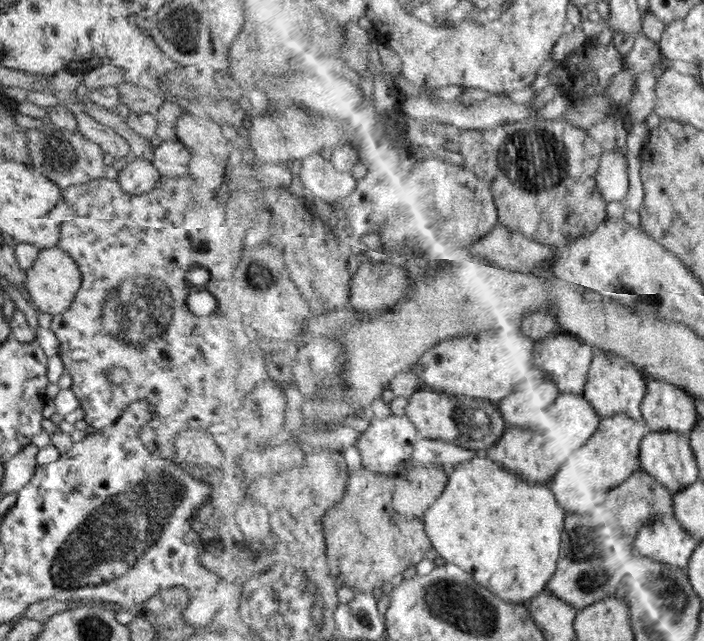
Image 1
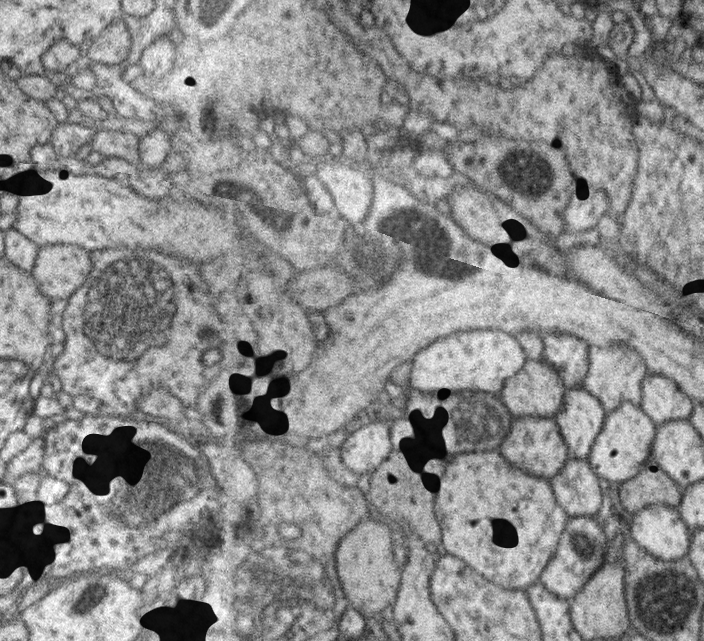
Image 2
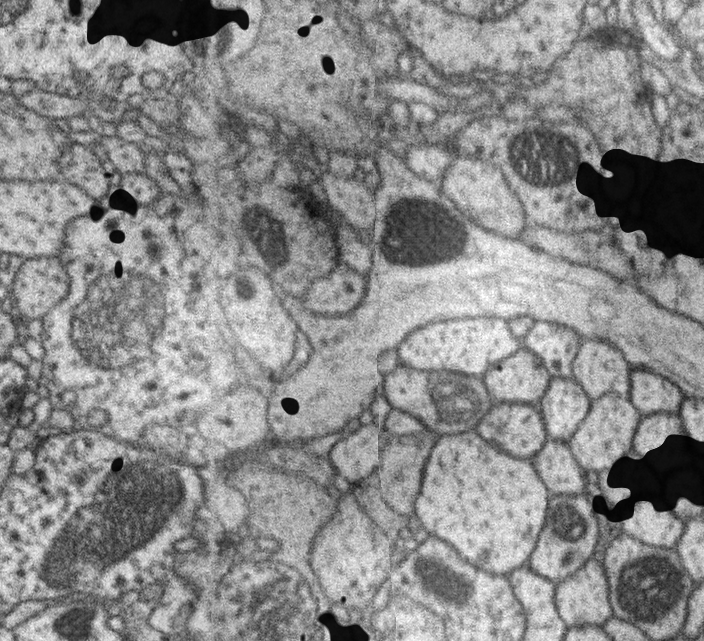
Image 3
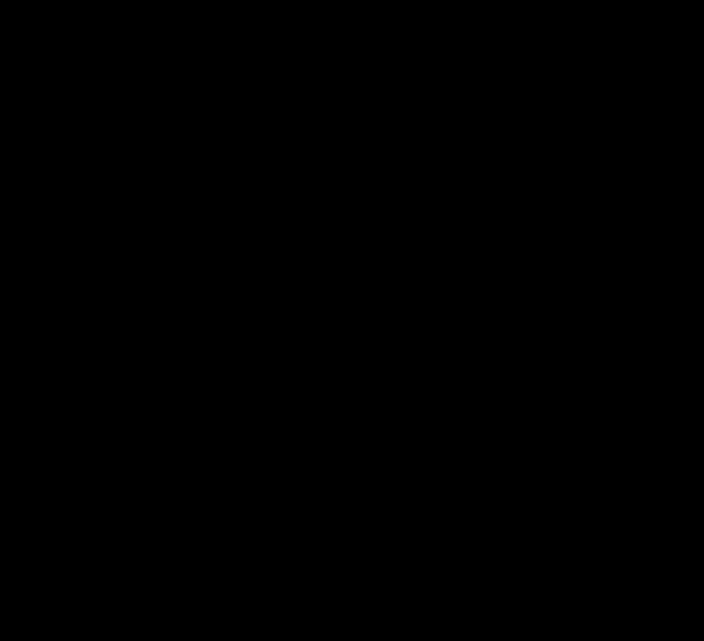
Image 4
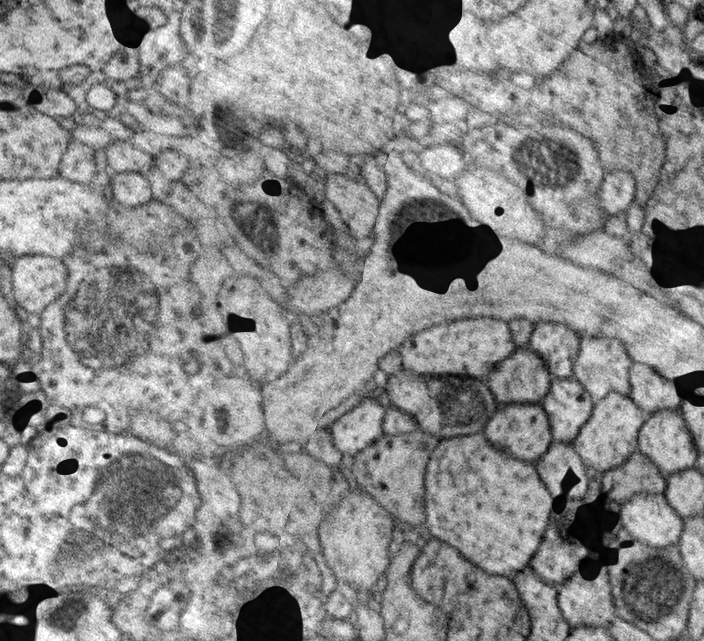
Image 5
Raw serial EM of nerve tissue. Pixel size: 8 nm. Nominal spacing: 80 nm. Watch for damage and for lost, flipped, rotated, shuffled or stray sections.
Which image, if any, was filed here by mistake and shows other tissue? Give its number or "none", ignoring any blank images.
none

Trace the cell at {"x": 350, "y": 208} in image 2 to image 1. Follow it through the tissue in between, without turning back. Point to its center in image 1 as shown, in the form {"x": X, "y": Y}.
{"x": 325, "y": 181}

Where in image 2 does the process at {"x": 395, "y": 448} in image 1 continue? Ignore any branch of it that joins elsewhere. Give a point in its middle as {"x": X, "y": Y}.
{"x": 367, "y": 450}

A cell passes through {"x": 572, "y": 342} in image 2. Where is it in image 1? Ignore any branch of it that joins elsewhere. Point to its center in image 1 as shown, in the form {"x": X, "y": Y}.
{"x": 570, "y": 360}

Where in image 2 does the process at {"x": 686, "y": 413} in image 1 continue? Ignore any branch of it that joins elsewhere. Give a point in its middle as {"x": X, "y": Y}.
{"x": 663, "y": 401}

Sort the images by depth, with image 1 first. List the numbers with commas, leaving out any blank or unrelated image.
1, 3, 5, 2

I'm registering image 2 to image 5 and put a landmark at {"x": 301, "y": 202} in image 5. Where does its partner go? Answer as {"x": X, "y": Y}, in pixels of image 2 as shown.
{"x": 288, "y": 185}

